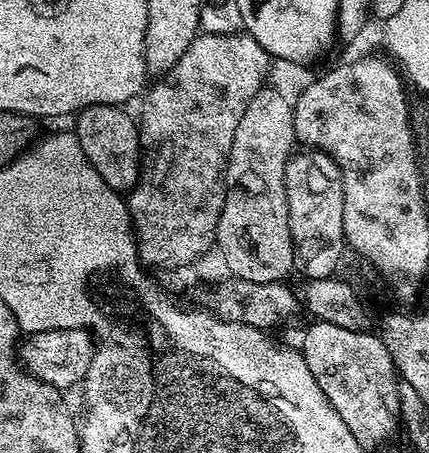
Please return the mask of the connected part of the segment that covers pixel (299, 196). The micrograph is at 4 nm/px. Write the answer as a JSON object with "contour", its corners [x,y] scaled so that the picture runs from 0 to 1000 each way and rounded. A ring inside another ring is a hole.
{"contour":[[[702,327],[664,364],[664,413],[674,435],[674,492],[683,523],[683,558],[690,576],[720,603],[723,616],[762,614],[788,603],[786,585],[809,554],[804,530],[804,400],[790,362],[751,331]]]}

